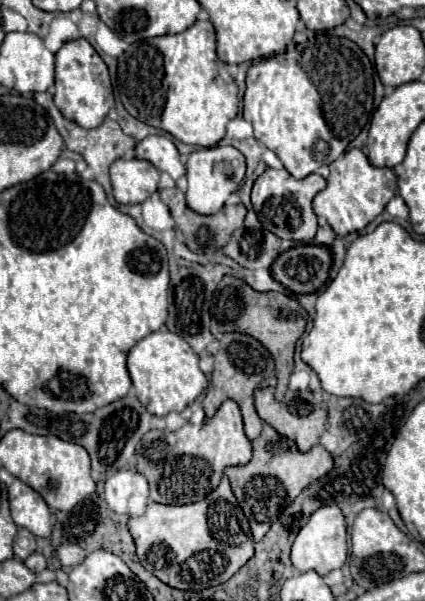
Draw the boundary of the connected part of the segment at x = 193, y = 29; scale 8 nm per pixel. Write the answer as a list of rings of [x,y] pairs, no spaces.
[[[197,20],[179,34],[165,34],[149,40],[163,54],[164,82],[168,86],[161,114],[161,130],[193,146],[215,146],[223,136],[229,120],[239,108],[237,84],[215,54],[215,28],[211,22]]]

